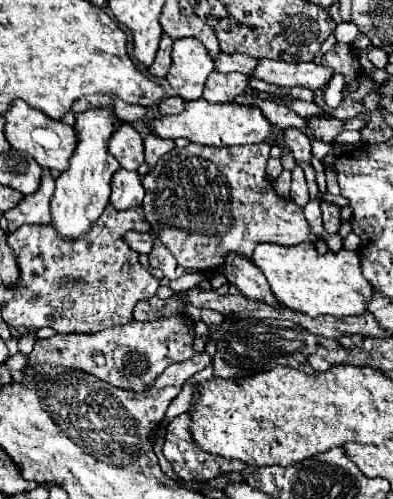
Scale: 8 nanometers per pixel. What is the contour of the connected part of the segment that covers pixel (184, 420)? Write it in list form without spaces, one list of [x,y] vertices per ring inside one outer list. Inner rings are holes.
[[[183,413],[175,417],[167,425],[163,455],[171,463],[173,471],[179,479],[185,481],[209,481],[223,473],[241,472],[247,465],[240,460],[223,459],[221,455],[213,455],[201,451],[189,433],[191,413]]]

